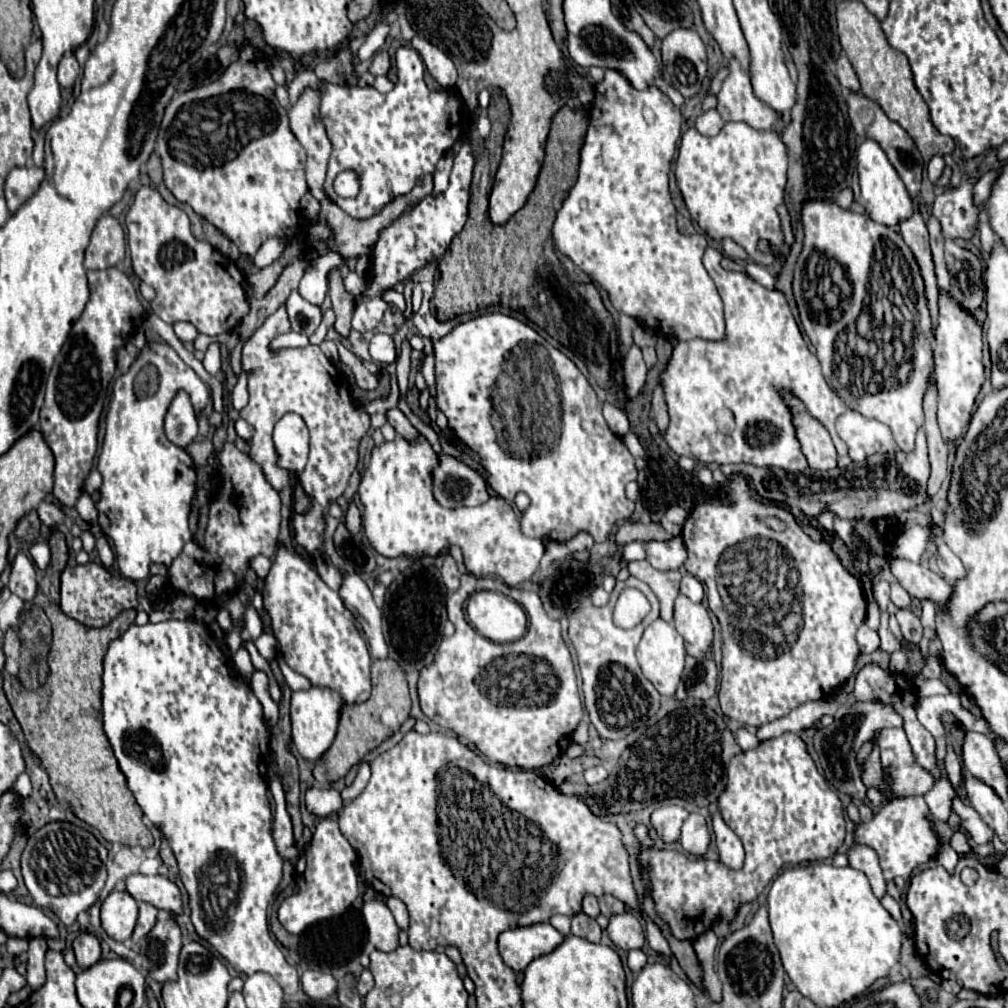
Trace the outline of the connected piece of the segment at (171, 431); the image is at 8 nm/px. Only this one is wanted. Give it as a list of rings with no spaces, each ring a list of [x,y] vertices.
[[[180,391],[168,407],[168,413],[164,417],[164,433],[178,447],[186,447],[198,435],[196,413],[190,397],[184,391]]]

